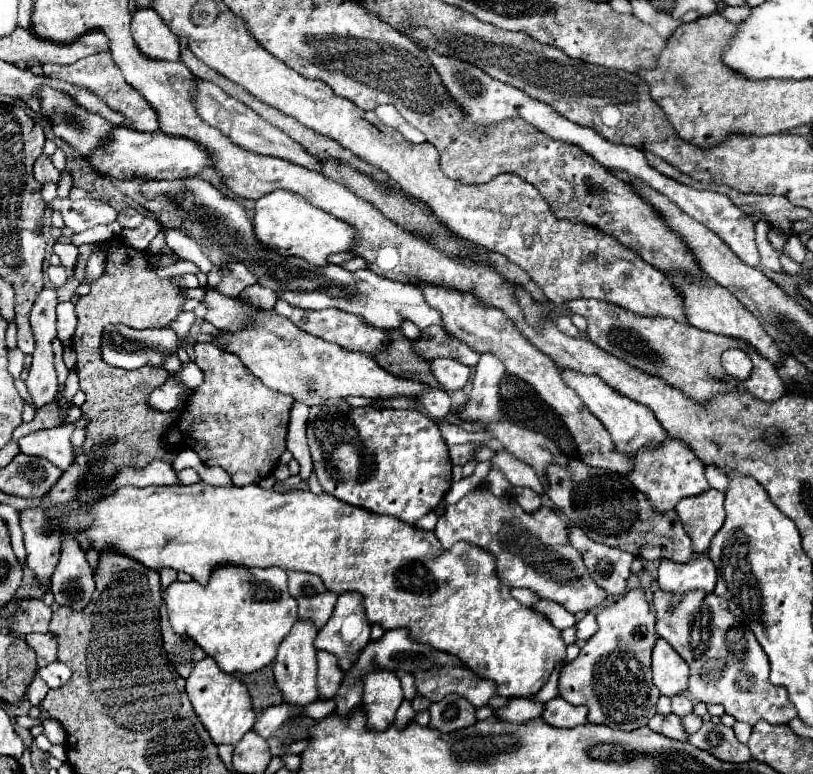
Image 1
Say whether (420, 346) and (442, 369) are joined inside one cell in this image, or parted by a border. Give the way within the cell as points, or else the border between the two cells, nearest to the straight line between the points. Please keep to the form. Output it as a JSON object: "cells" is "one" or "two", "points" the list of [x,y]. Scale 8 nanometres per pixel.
{"cells":"two","points":[[431,363],[439,358],[450,358],[473,368]]}

